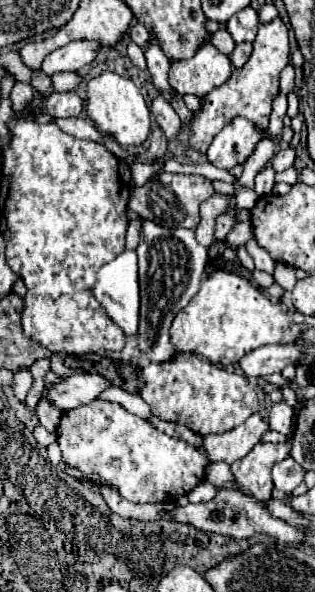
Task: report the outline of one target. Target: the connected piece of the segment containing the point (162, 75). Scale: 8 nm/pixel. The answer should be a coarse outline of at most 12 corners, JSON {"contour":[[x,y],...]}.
{"contour":[[152,40],[144,52],[154,86],[168,94],[170,60]]}

